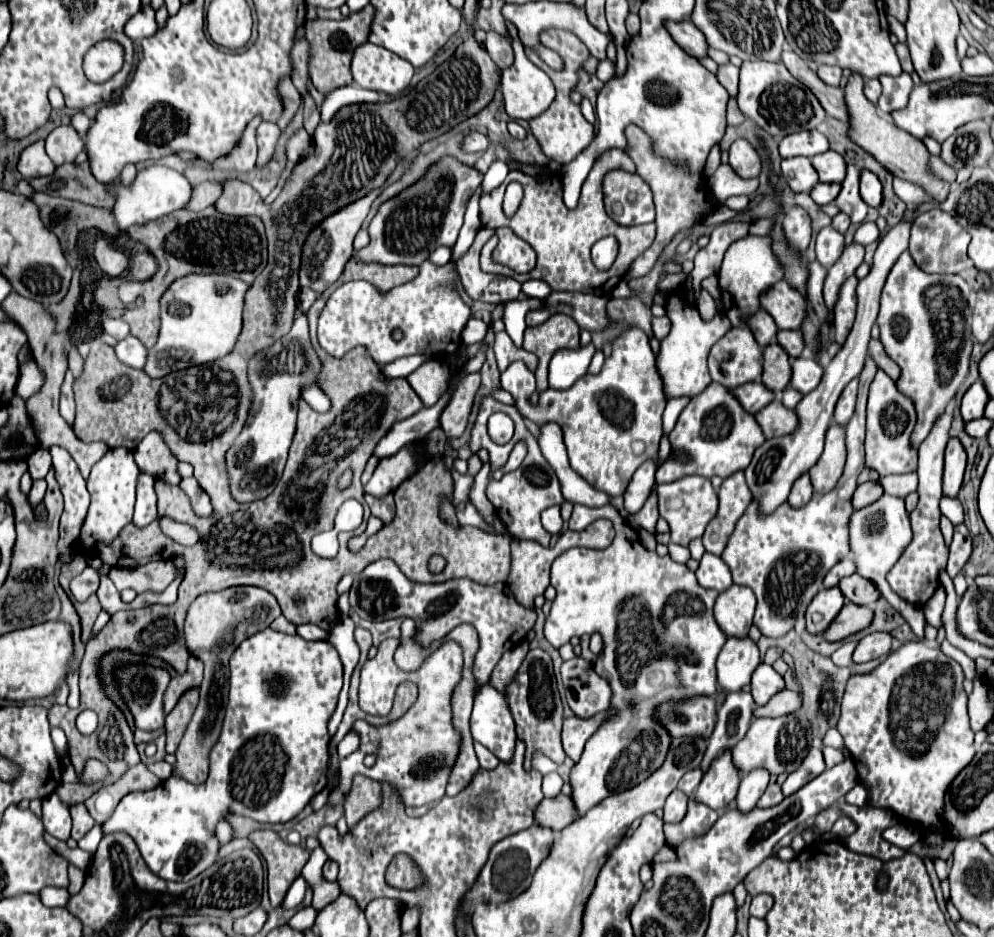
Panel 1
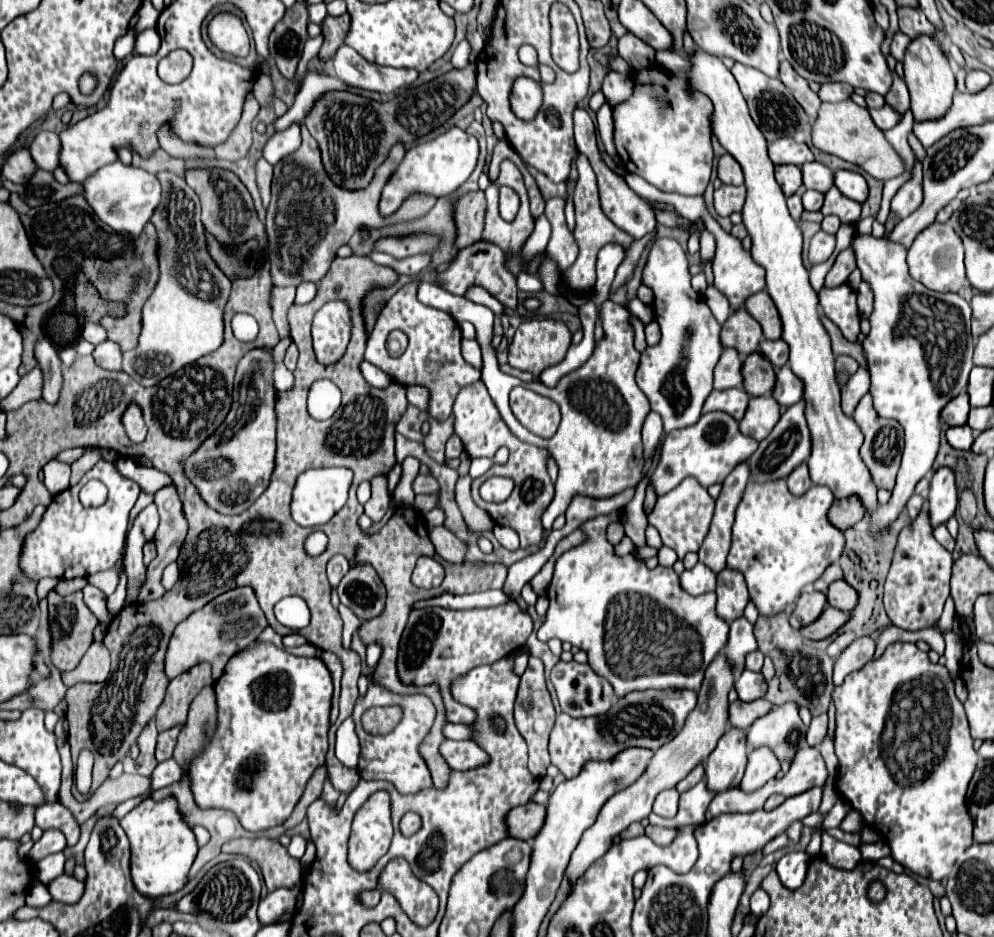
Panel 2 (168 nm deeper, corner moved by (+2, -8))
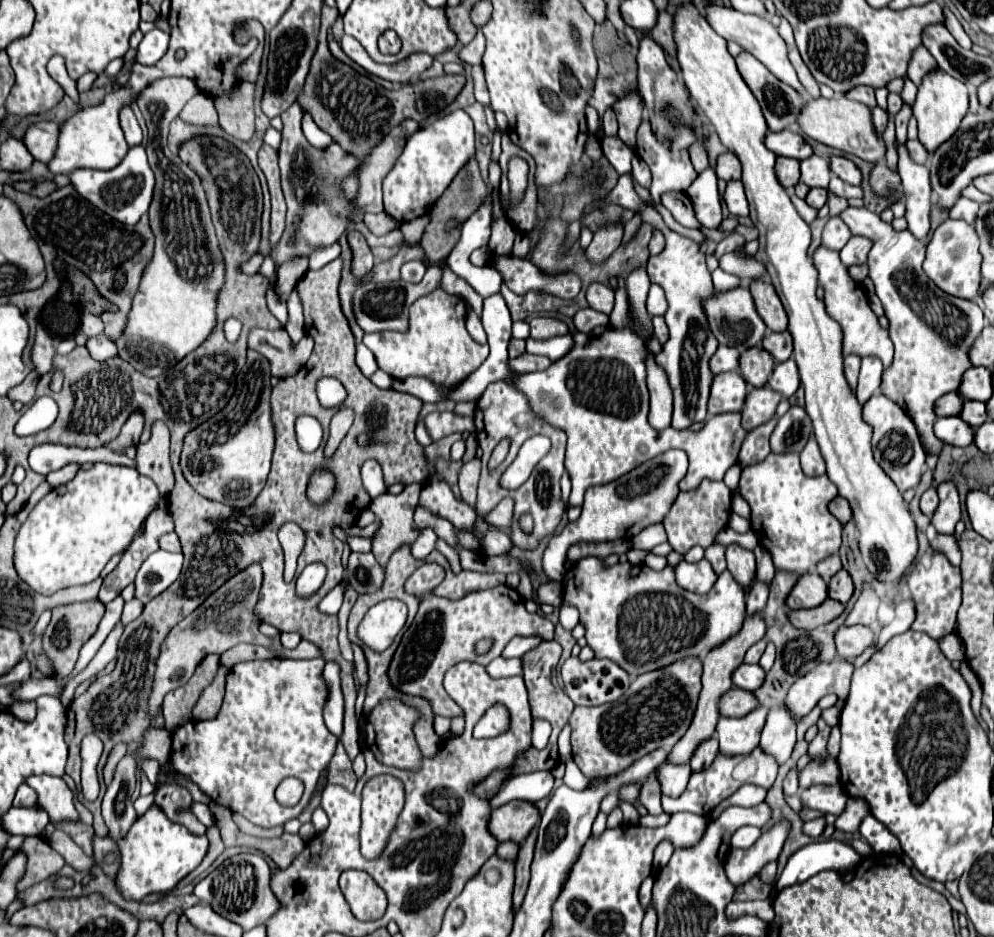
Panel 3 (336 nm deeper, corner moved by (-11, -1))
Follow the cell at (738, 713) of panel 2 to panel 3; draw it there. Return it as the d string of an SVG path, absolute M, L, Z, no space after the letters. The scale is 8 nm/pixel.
M737 687L727 691L719 703L719 711L723 717L745 717L745 715L749 715L749 711L753 711L757 707L759 707L757 697L749 691L741 691Z

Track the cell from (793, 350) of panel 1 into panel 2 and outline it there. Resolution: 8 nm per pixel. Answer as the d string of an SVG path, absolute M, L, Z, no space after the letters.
M762 340L760 352L772 362L776 370L788 362L788 344L784 340Z

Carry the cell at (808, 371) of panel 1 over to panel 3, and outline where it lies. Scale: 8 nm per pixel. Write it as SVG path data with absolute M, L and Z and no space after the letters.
M793 359L779 363L767 385L771 389L775 389L777 393L781 393L785 399L791 399L797 393L797 389L801 387L801 377L799 377L799 371L797 371L797 363Z

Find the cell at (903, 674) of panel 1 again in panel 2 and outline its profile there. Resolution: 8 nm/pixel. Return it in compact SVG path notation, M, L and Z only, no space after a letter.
M894 642L880 658L852 672L844 684L834 690L832 698L836 706L834 752L840 762L836 790L840 798L858 810L868 826L882 834L890 846L890 856L898 864L922 878L944 880L958 856L974 842L966 790L978 763L968 720L962 702L954 694L948 668L932 664L928 654L918 650L916 644Z

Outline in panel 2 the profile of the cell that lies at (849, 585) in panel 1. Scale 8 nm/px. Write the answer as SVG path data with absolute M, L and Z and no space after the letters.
M844 580L832 582L828 586L826 598L828 598L830 606L834 606L842 612L848 612L848 610L852 610L852 606L856 606L856 590L852 590L852 586L848 586L848 582L844 582Z

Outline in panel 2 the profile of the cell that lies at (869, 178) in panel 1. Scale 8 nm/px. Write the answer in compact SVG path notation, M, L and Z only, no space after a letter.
M836 170L834 172L834 186L848 198L856 202L864 202L868 198L868 184L858 172L850 170Z

